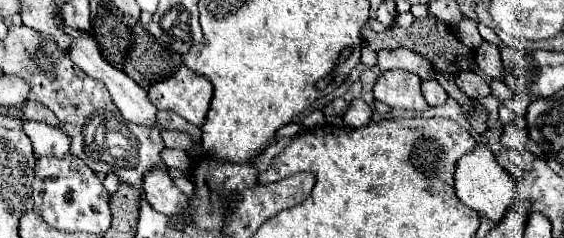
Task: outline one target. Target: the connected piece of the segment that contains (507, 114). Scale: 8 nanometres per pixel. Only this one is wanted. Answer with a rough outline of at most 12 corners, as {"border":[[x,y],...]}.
{"border":[[507,107],[498,111],[499,121],[503,125],[515,124],[526,129],[527,122],[520,119]]}

